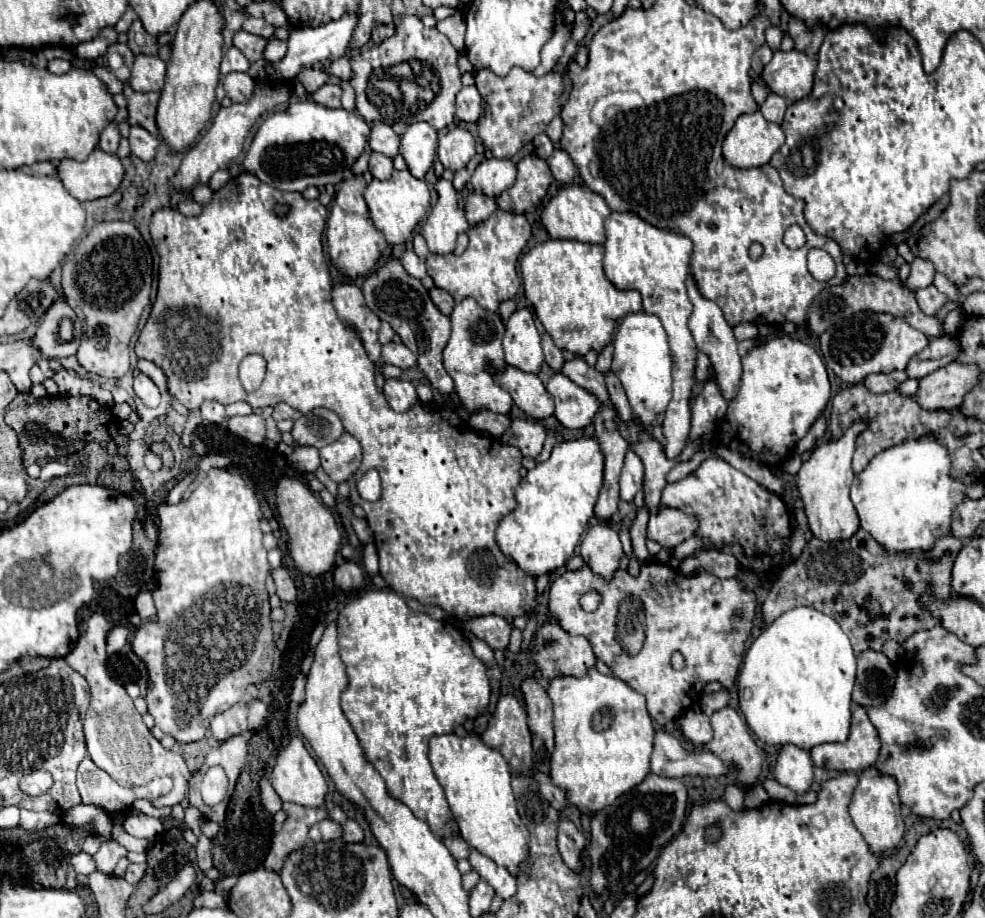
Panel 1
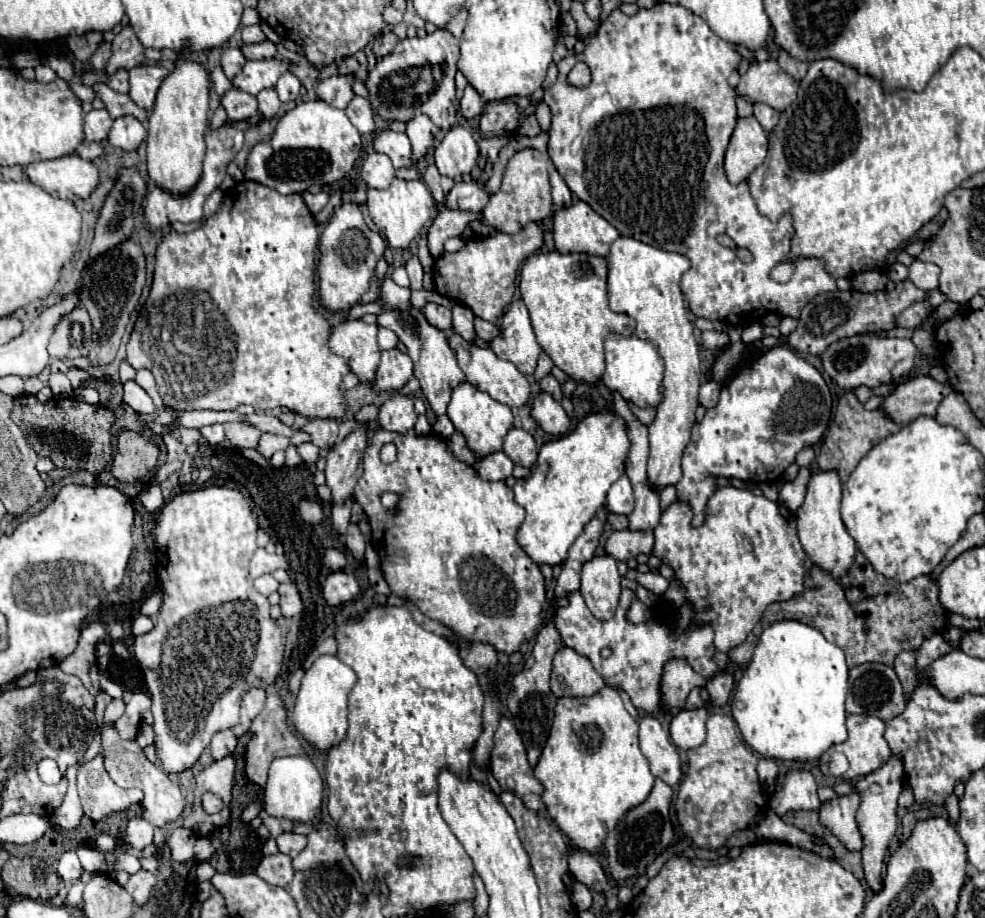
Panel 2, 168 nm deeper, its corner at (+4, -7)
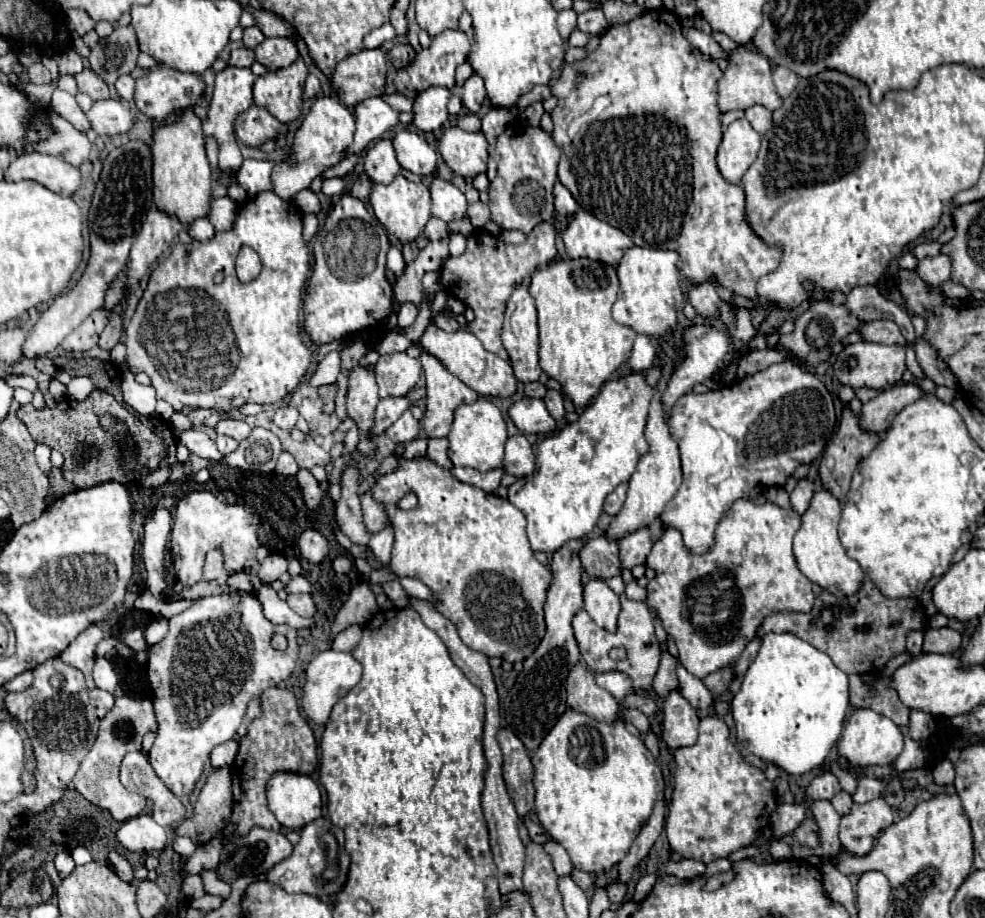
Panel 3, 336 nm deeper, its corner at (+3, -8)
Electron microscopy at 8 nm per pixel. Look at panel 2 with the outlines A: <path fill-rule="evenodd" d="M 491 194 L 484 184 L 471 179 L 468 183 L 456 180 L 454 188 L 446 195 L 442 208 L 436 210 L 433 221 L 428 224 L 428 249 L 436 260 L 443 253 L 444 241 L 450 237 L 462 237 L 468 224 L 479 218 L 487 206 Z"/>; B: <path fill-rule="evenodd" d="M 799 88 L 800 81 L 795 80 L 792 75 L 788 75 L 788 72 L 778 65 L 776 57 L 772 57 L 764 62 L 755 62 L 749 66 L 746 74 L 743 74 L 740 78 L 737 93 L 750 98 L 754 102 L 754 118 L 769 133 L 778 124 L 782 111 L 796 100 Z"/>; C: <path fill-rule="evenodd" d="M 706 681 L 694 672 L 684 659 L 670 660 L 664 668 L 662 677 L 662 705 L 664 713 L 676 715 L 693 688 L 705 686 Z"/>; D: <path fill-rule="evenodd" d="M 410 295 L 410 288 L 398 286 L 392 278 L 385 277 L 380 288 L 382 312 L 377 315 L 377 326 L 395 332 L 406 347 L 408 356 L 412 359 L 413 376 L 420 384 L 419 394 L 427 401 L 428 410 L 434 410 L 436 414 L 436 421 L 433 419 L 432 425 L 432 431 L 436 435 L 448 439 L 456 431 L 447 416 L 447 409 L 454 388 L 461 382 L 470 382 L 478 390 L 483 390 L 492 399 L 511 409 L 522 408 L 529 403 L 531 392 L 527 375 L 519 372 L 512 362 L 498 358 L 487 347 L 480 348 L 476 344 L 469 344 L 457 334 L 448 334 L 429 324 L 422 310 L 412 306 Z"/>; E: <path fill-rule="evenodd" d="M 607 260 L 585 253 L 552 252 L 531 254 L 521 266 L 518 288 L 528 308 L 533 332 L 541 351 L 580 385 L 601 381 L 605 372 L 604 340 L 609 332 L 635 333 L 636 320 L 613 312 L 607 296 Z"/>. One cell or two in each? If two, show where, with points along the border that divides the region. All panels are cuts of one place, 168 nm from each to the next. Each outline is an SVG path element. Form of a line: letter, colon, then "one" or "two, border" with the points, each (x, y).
A: two, border (444, 207), (473, 211), (478, 215)
B: two, border (754, 103), (767, 103), (780, 113)
C: one
D: two, border (449, 334), (449, 346), (455, 354), (458, 366), (466, 380)
E: one

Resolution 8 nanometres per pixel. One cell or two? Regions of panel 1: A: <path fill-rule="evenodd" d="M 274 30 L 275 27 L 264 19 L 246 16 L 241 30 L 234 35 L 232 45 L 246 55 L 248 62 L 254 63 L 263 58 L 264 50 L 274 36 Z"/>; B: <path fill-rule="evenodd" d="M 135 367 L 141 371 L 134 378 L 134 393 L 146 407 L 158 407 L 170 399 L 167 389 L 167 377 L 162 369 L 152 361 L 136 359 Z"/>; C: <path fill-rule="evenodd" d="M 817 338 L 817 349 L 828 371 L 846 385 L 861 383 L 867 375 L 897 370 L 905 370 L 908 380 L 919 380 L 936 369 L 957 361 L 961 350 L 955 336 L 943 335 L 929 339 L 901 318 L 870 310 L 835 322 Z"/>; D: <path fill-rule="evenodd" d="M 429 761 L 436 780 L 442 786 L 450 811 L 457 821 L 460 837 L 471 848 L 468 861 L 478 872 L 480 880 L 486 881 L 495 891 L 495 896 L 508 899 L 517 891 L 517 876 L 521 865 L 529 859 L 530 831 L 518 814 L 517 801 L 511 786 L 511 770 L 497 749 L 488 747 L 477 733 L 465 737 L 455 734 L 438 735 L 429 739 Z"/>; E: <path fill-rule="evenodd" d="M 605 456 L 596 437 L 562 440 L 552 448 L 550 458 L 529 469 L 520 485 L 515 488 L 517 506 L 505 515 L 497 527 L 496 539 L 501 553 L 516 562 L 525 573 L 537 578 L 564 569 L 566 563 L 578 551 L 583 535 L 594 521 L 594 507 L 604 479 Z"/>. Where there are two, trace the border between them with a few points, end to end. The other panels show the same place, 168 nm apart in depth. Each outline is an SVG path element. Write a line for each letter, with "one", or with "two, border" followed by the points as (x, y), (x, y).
A: two, border (241, 30), (263, 36), (268, 40)
B: two, border (141, 373), (145, 374), (154, 383), (160, 393), (162, 402)
C: two, border (930, 339), (907, 363), (905, 370)
D: two, border (471, 848), (475, 848), (488, 856), (516, 878)
E: one

